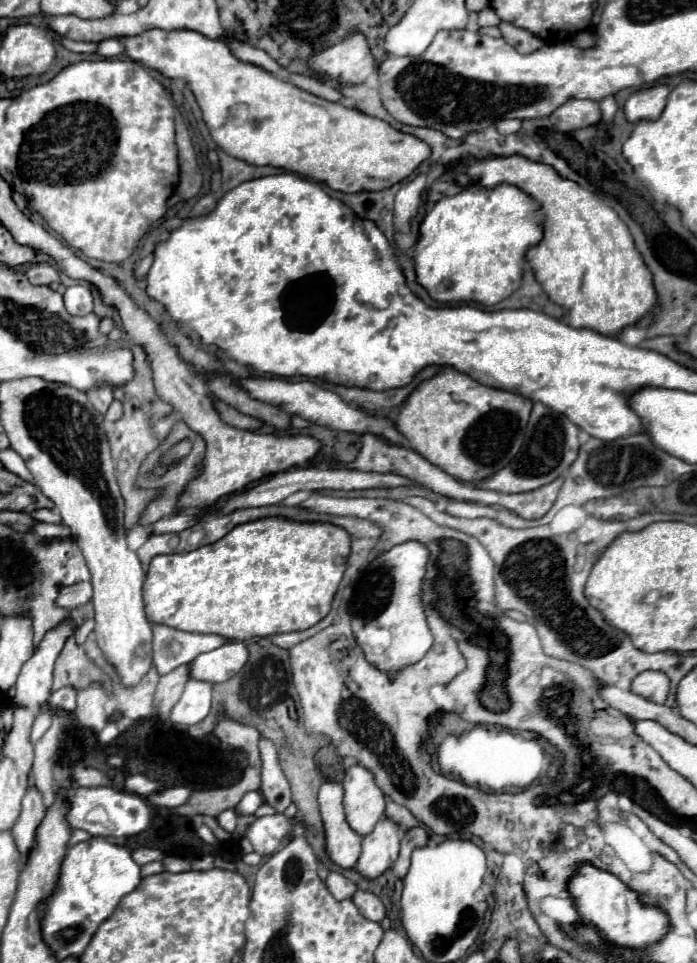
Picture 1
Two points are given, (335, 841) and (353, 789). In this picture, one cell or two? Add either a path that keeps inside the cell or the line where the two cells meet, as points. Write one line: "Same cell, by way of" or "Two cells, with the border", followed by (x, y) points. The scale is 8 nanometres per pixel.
Two cells, with the border (341, 783), (341, 785), (343, 786), (343, 807), (346, 820), (348, 821), (350, 828), (352, 828), (352, 830), (356, 832), (358, 836), (362, 837)

